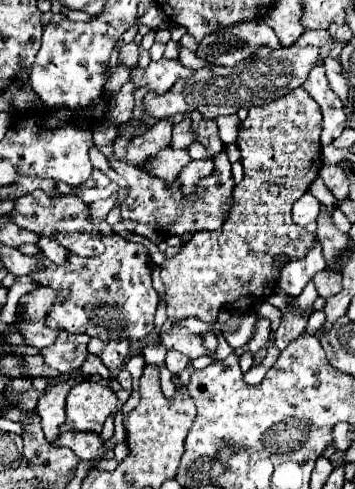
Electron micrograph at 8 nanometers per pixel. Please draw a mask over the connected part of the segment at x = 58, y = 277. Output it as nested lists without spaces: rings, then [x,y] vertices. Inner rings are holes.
[[[103,235],[105,253],[97,257],[79,257],[69,255],[63,265],[57,265],[45,257],[45,269],[37,269],[37,273],[29,273],[33,281],[43,287],[51,287],[57,293],[57,301],[47,313],[47,325],[51,329],[63,329],[67,333],[85,333],[89,337],[99,337],[101,341],[139,341],[147,337],[155,325],[155,309],[157,309],[157,291],[151,285],[151,257],[147,247],[139,243],[129,243],[121,235]]]

